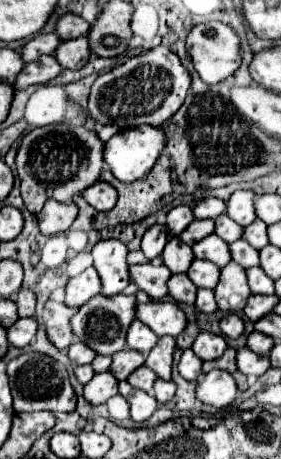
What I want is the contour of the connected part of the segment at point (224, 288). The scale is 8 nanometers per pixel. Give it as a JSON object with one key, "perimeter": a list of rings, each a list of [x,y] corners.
{"perimeter":[[[233,261],[227,263],[221,269],[221,277],[219,277],[219,283],[213,289],[213,293],[215,293],[215,301],[217,301],[219,311],[239,313],[245,307],[247,297],[251,295],[245,269]]]}

